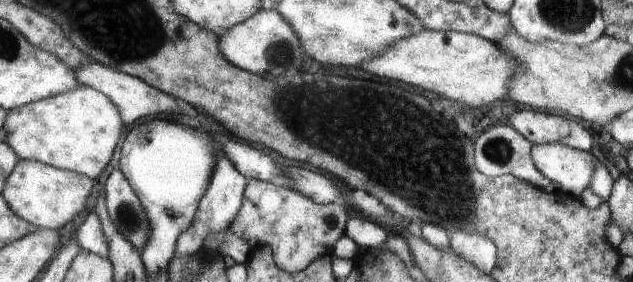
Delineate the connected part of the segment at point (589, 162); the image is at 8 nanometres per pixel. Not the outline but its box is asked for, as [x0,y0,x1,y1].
[531,142,599,197]

